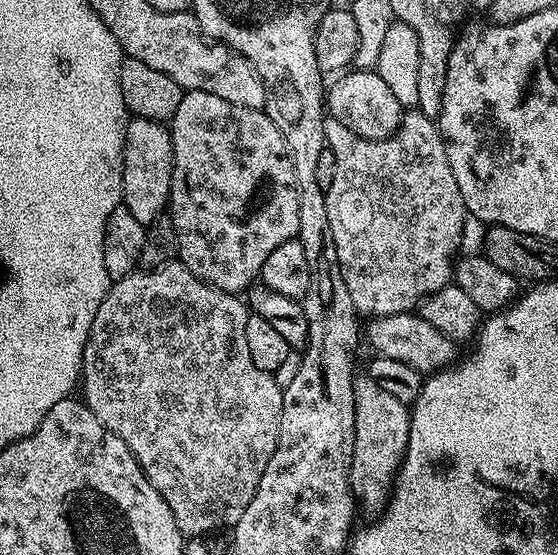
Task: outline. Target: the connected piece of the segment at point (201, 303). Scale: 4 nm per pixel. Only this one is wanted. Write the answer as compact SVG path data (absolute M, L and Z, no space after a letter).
M173 262L161 268L137 270L126 278L115 281L109 288L102 306L98 306L98 314L94 314L94 326L90 326L90 338L84 347L84 370L82 373L82 399L84 405L134 454L134 458L142 466L150 486L166 498L170 510L174 514L174 522L178 522L181 532L188 538L204 538L207 532L216 532L219 528L230 530L242 518L246 506L250 506L250 498L254 498L254 490L258 490L258 482L262 482L262 474L266 470L266 462L270 462L270 454L274 454L274 446L278 442L278 422L282 414L282 394L284 389L278 386L275 375L258 370L250 359L250 346L246 343L246 322L250 309L239 295L223 292L206 282L202 282L184 264Z

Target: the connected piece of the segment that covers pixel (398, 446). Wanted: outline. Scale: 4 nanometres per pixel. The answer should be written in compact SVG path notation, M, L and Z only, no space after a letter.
M367 374L355 377L354 398L354 450L350 462L352 495L359 507L372 514L384 511L396 482L396 473L406 455L408 430L412 425L409 405L404 404L394 394L386 394L382 386Z

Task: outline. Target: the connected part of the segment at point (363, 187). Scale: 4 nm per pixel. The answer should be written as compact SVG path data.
M408 110L401 115L400 126L390 138L367 140L354 134L354 130L346 130L342 122L328 118L324 121L324 142L336 159L334 182L330 182L330 186L324 193L326 214L330 214L330 231L334 233L334 250L338 254L338 266L342 270L342 279L346 281L346 290L350 290L350 299L353 300L357 313L364 318L411 313L430 294L453 283L454 261L460 252L462 226L466 215L462 190L458 190L458 182L454 182L454 170L450 170L450 158L446 154L446 146L440 137L439 127L434 123L433 117L422 114L418 110Z

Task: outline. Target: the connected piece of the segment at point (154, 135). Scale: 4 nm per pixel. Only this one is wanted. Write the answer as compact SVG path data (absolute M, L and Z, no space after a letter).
M141 116L129 119L124 131L124 199L122 204L130 210L130 214L134 214L134 218L138 218L138 222L147 226L165 215L172 195L173 162L172 134L161 121L147 120Z

